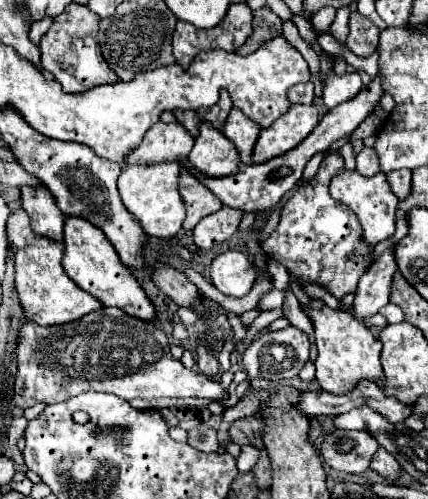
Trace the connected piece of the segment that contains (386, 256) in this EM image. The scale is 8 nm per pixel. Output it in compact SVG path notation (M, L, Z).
M389 247L387 251L383 251L381 257L359 279L355 301L353 301L355 317L359 321L379 313L379 309L389 303L391 281L393 281L393 275L399 271L393 249L395 247Z

